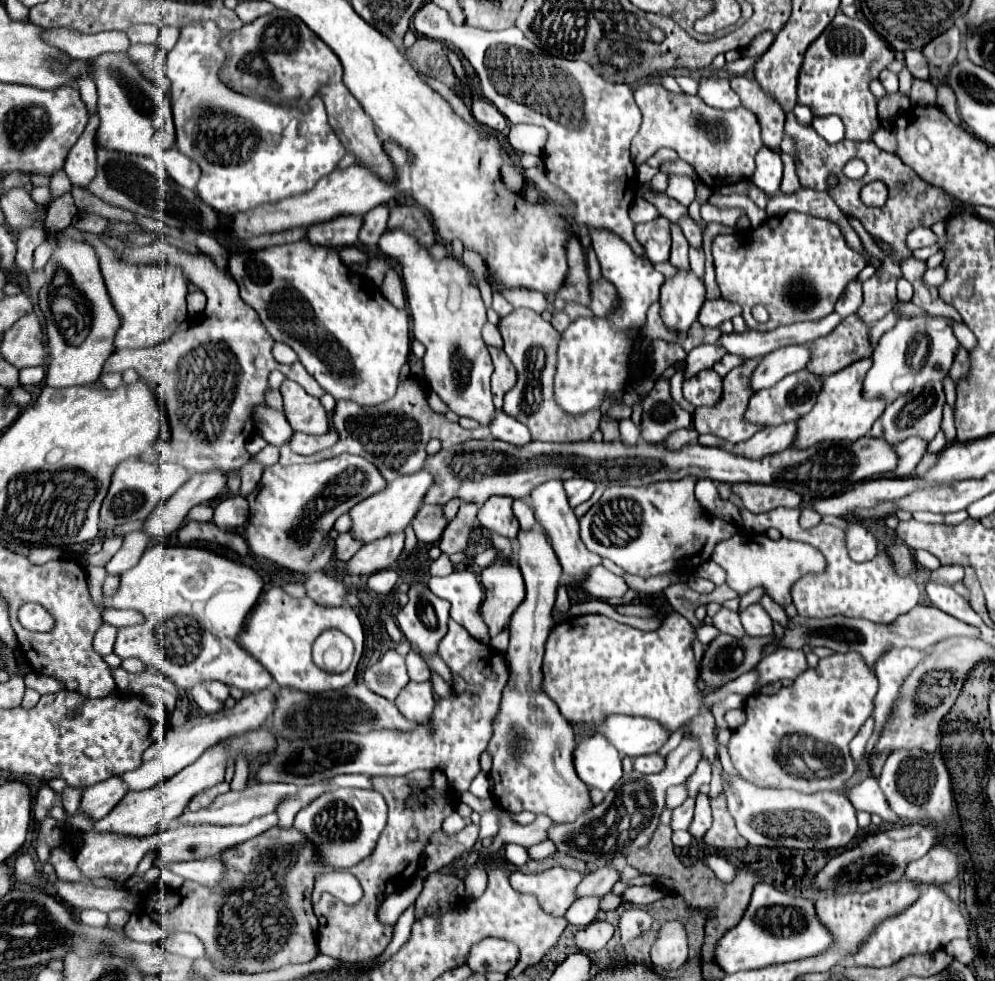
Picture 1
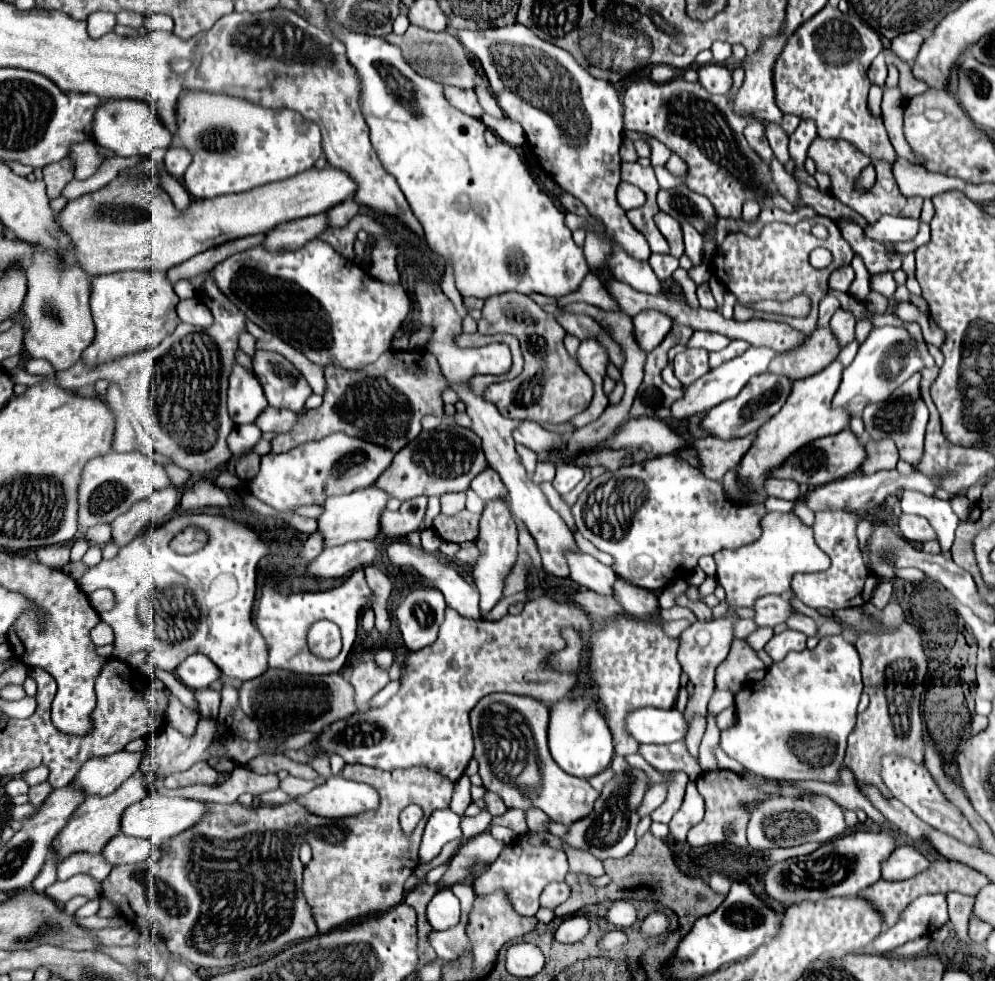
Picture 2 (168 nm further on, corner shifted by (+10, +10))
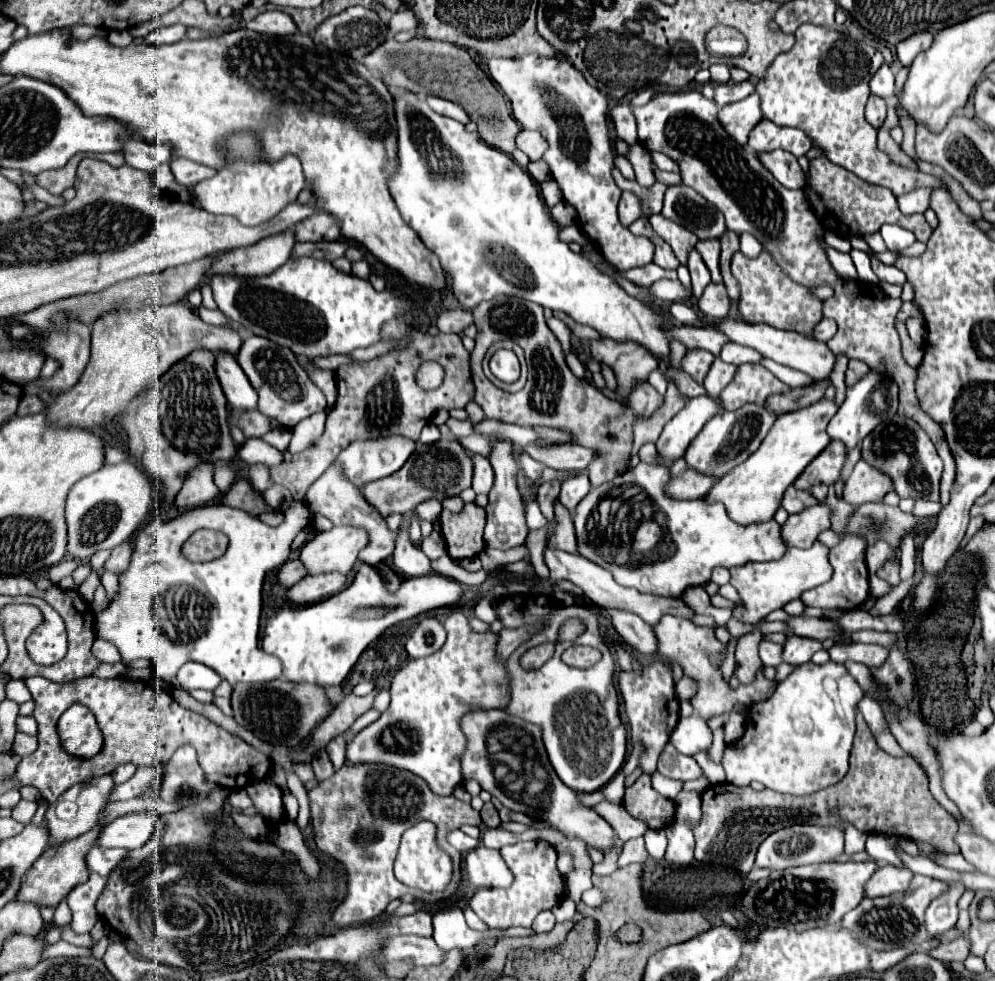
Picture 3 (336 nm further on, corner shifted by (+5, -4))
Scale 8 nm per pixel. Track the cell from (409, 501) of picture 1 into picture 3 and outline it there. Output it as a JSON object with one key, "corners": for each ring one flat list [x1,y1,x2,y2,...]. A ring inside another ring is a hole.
{"corners":[[334,526,328,532,318,532,302,546,300,562,304,564,308,576,330,572,348,574,356,564,358,552,366,546,366,540,366,532,354,526]]}

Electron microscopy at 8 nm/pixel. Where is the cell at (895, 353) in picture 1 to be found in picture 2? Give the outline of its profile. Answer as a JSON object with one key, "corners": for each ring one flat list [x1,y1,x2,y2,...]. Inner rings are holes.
{"corners":[[905,326,873,328,867,340,859,346,855,360,845,368,841,386,833,398,833,406,845,406,851,412,851,416,861,416,867,404,885,400,897,386,901,386,907,378,911,378,923,368,925,364,919,356,917,342,911,338]]}

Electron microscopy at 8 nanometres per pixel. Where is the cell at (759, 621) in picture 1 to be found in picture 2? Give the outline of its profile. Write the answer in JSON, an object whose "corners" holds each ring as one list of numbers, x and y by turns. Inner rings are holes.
{"corners":[[763,596,763,598,755,600,753,610,755,610,753,622,757,626,771,626,773,628,773,626,785,622,793,608,783,596]]}

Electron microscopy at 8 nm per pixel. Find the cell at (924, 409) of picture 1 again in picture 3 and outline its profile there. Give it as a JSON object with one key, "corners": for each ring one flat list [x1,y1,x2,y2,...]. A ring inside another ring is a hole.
{"corners":[[894,416,888,422,882,422,866,440,862,442,862,460,868,462,870,466,878,468,886,476,890,476,894,490,898,492,900,498,924,498,932,502,940,502,940,474,942,474,942,460,936,454,934,444,914,424,912,420,904,416]]}

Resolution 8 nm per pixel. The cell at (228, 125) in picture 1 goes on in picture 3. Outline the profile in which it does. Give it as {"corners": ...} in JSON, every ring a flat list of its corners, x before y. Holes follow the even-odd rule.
{"corners":[[240,132,230,136,226,142,226,152,230,154,232,162,218,170,214,178,204,180,192,188,196,204,210,214,228,214,238,218,246,226,264,224,266,220,276,216,286,204,296,200,300,190,306,186,300,160,288,154,272,164,262,162,258,142,252,132]]}

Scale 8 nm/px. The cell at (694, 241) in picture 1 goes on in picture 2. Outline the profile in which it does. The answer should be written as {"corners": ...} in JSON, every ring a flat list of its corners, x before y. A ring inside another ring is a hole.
{"corners":[[681,222,681,228,685,236,685,254,691,258,695,266,699,266,703,256,703,236,689,222]]}

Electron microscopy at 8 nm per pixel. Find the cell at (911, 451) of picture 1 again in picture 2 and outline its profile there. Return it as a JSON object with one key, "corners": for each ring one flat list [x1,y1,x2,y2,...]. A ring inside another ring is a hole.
{"corners":[[891,438,867,440,865,446,869,450,869,458,865,460,865,466,861,466,863,472,873,474,877,470,893,470,895,468,895,464,899,460,899,452]]}

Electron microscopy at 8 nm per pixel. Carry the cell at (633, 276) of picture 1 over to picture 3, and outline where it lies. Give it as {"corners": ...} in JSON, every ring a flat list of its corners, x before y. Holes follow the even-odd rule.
{"corners":[[674,302,674,304,670,306,670,314,672,314,680,324,694,324,694,322,698,320,696,312,694,312,690,306,686,306,684,302]]}

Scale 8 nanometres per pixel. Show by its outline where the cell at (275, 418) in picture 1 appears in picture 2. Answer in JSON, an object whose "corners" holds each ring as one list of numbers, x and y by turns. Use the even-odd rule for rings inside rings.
{"corners":[[237,364,229,376,229,414,235,424,255,424,259,414,269,406,261,384,253,374]]}

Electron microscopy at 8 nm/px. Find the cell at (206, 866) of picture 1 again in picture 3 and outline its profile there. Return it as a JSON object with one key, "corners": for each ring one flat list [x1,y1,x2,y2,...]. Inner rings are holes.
{"corners":[[90,848,90,852,86,854,86,866,100,874,100,876,108,876,110,870,116,868,116,864,128,854,128,850,124,848]]}

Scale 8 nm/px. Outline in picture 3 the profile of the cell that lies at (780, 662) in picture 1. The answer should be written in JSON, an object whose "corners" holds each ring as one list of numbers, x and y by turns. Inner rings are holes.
{"corners":[[790,636,784,644,784,662,800,666,806,664,814,652,822,650,822,642,804,636]]}

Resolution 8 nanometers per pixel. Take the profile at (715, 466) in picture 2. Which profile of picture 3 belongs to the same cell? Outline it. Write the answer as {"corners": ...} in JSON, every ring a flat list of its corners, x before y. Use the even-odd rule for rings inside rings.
{"corners":[[680,458,670,466,670,480,664,490,676,500,696,500,696,498,704,498,704,494,710,488,712,488,712,478,694,472]]}

